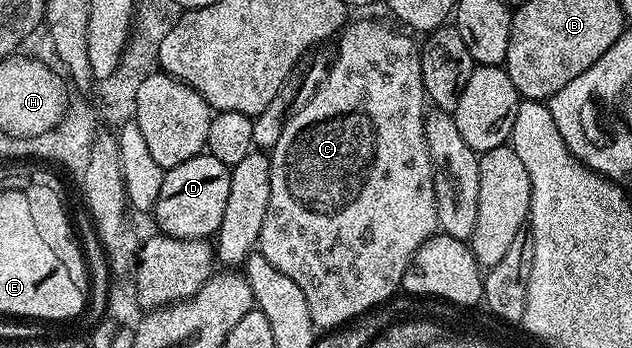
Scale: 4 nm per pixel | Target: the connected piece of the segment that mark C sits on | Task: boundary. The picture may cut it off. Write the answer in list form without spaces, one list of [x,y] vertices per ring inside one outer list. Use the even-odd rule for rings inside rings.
[[[353,19],[339,33],[336,57],[324,76],[324,81],[316,88],[316,93],[285,119],[284,129],[270,153],[270,206],[266,206],[266,219],[262,222],[258,251],[267,262],[295,283],[309,303],[310,318],[320,330],[339,328],[341,324],[387,304],[401,291],[400,283],[406,270],[416,259],[416,251],[430,237],[438,232],[438,210],[436,209],[437,175],[432,167],[430,150],[426,146],[424,122],[426,119],[426,97],[422,86],[422,62],[420,48],[411,40],[413,37],[399,27],[391,28],[380,20]]]

